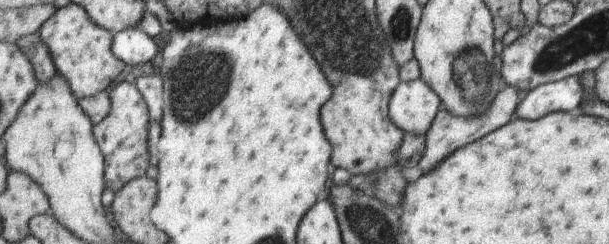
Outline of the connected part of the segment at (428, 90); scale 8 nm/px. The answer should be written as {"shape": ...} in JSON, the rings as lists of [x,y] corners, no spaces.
{"shape":[[[420,77],[400,82],[388,102],[388,118],[403,132],[424,136],[440,108],[440,96]]]}

